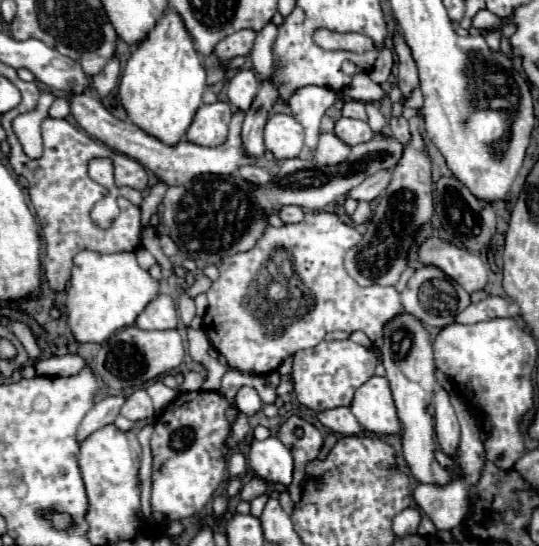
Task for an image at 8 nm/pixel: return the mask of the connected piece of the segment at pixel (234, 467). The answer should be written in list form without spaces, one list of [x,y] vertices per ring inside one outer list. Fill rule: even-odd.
[[[234,451],[228,456],[228,472],[230,476],[240,476],[247,470],[247,458],[240,451]]]

